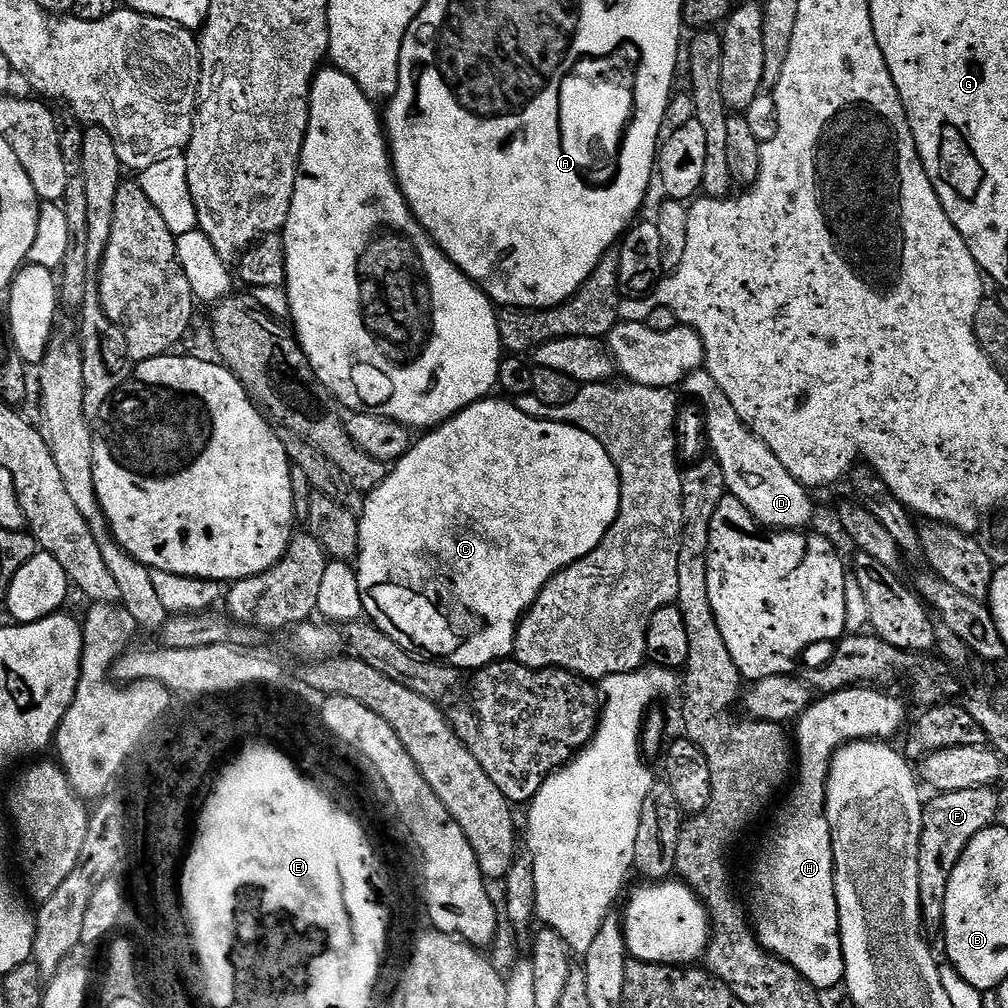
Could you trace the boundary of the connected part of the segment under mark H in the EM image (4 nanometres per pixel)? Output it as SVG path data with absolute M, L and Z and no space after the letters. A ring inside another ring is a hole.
M876 686L829 692L813 699L809 708L795 721L794 748L798 753L798 771L791 785L792 793L776 816L776 825L760 856L760 869L748 884L746 904L756 939L767 952L786 961L818 990L839 989L844 983L836 867L830 822L824 813L828 771L836 749L845 744L854 740L888 742L893 739L891 736L899 734L900 727L902 732L909 719L908 712L903 702L888 692L891 691Z

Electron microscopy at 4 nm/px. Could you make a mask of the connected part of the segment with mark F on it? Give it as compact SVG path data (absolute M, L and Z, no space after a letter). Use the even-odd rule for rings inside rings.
M995 787L975 788L974 790L954 790L933 795L932 801L924 804L924 817L922 818L922 834L920 835L920 849L918 850L918 888L920 890L920 905L922 906L922 922L924 931L928 934L939 933L944 926L946 918L946 889L950 886L950 874L954 866L962 858L966 846L982 830L993 827L1000 815L1002 797L996 793Z

